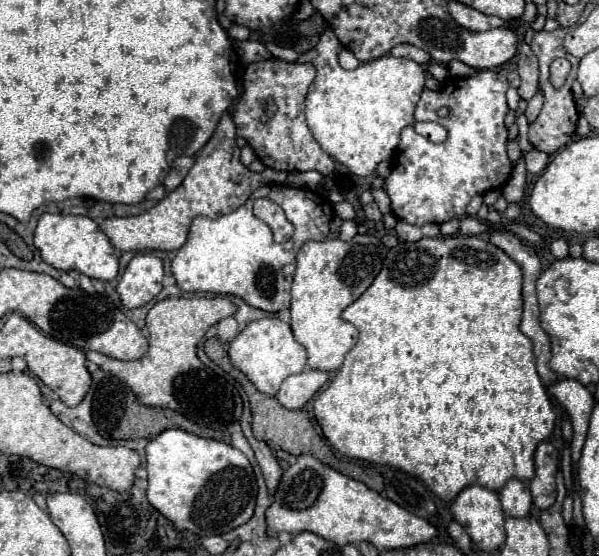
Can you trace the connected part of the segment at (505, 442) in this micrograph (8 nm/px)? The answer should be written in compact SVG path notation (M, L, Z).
M469 235L433 237L415 243L399 243L397 247L389 249L383 261L383 269L371 283L371 287L341 313L343 321L349 321L359 329L359 341L347 353L335 379L329 383L325 391L319 393L319 397L313 403L315 419L321 425L327 443L349 459L363 459L377 465L391 465L409 475L423 479L429 485L429 489L443 501L453 501L463 487L475 483L499 491L513 477L521 481L531 481L535 475L533 453L539 443L549 439L555 425L555 411L547 395L547 389L535 371L531 339L519 331L521 307L523 301L521 301L519 265L483 237L469 237Z

